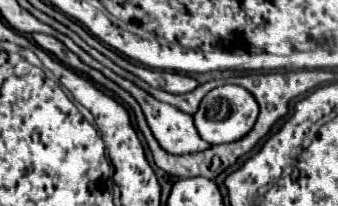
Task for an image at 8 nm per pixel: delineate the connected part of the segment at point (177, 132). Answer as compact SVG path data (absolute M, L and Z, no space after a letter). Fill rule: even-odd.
M60 37L62 39L62 43L72 51L72 53L76 53L86 65L90 65L90 67L94 67L94 69L98 69L98 71L102 71L108 79L114 79L114 83L118 83L120 87L126 87L126 91L128 93L132 93L132 97L140 103L140 107L142 107L142 111L144 111L144 115L146 115L146 121L148 121L148 125L150 125L150 129L152 129L152 133L154 133L154 137L158 139L158 143L162 145L162 149L164 151L168 151L168 153L174 153L174 155L180 155L180 153L192 153L192 151L204 151L204 149L208 149L210 145L206 145L202 139L200 139L200 135L198 135L198 131L196 131L196 127L194 127L194 121L192 121L192 115L188 115L188 113L184 113L184 111L178 111L176 107L172 107L172 105L166 105L166 103L160 103L158 99L154 99L150 93L146 93L146 91L142 91L140 87L136 87L132 81L128 81L128 79L122 79L122 77L118 77L116 73L112 73L108 67L104 67L102 63L98 63L96 59L92 59L86 51L82 51L70 37Z

